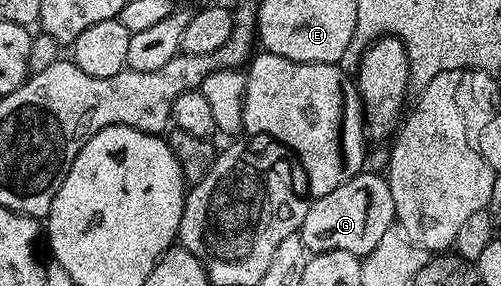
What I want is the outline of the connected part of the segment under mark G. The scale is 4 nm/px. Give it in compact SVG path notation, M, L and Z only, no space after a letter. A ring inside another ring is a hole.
M363 172L357 174L355 178L349 178L344 184L340 184L340 188L332 188L332 192L313 199L307 205L300 237L310 254L339 250L340 252L352 252L357 258L363 259L376 248L384 232L388 231L389 226L395 222L392 191L387 179L380 174Z

